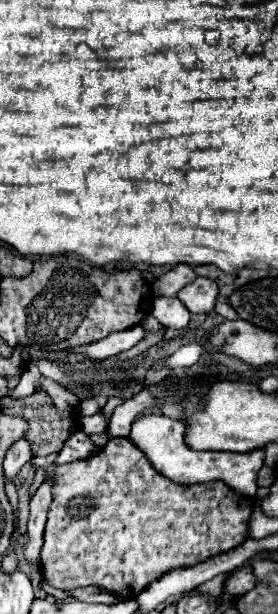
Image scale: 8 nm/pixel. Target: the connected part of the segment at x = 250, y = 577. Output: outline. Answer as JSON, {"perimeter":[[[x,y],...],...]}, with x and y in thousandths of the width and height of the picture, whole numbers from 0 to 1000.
{"perimeter":[[[860,925],[817,941],[809,958],[831,971],[860,971],[860,967],[881,967],[881,964],[910,961],[917,951],[924,951],[924,941],[917,941],[910,928],[903,925]]]}

